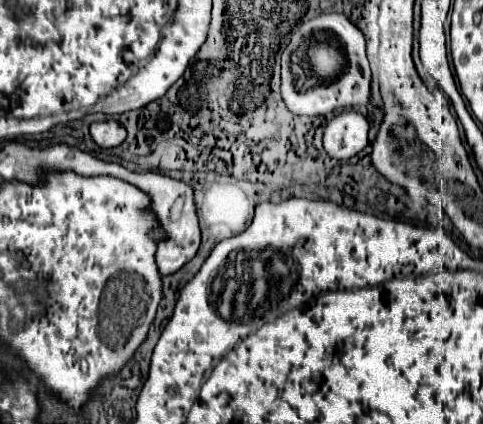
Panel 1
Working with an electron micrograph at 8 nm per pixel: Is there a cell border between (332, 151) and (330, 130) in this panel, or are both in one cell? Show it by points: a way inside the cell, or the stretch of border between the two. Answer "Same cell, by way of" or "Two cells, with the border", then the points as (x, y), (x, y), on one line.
Same cell, by way of (329, 141)

